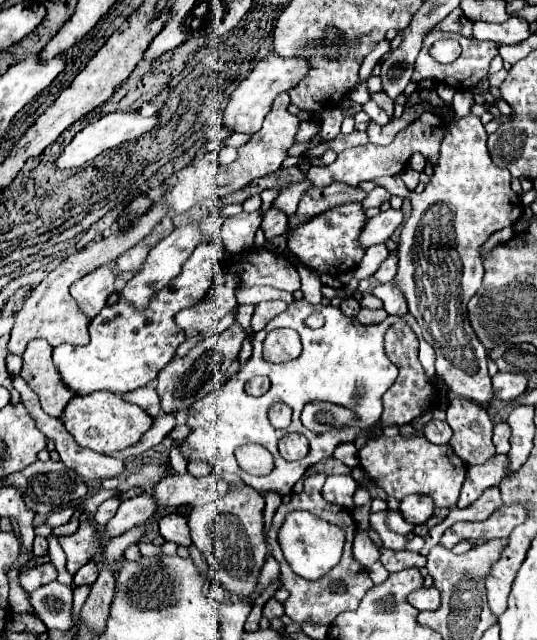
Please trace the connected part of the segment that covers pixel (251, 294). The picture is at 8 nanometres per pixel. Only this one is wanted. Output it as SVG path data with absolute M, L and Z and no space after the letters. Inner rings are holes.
M268 286L243 287L236 294L238 305L256 305L262 301L283 300L288 304L295 301L293 294Z

